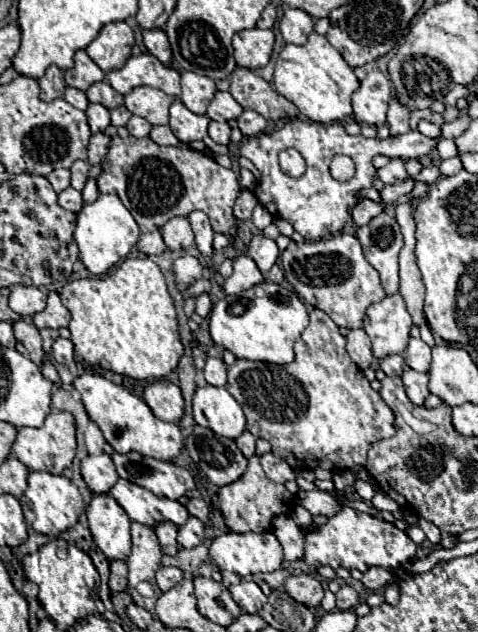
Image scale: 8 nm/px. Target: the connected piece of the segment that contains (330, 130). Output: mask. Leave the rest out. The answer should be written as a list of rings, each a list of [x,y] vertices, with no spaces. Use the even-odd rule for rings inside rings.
[[[299,119],[287,121],[281,129],[273,133],[261,133],[257,137],[245,137],[241,145],[241,155],[247,157],[263,175],[263,179],[257,183],[255,197],[259,203],[273,215],[289,221],[295,231],[299,231],[307,241],[317,241],[329,233],[335,233],[343,229],[343,225],[349,221],[351,207],[359,201],[355,195],[363,187],[371,187],[375,179],[375,169],[371,165],[371,159],[375,155],[387,155],[387,157],[411,157],[419,159],[435,149],[437,141],[431,137],[425,137],[419,131],[409,131],[405,135],[399,135],[397,139],[365,139],[363,135],[347,135],[343,125],[331,123],[331,125],[321,125],[321,123],[305,123]],[[285,147],[293,147],[299,153],[305,155],[307,161],[307,171],[301,177],[289,177],[287,173],[281,171],[277,165],[277,153]],[[335,155],[349,155],[355,165],[355,177],[351,181],[339,183],[331,177],[329,173],[329,163]]]

